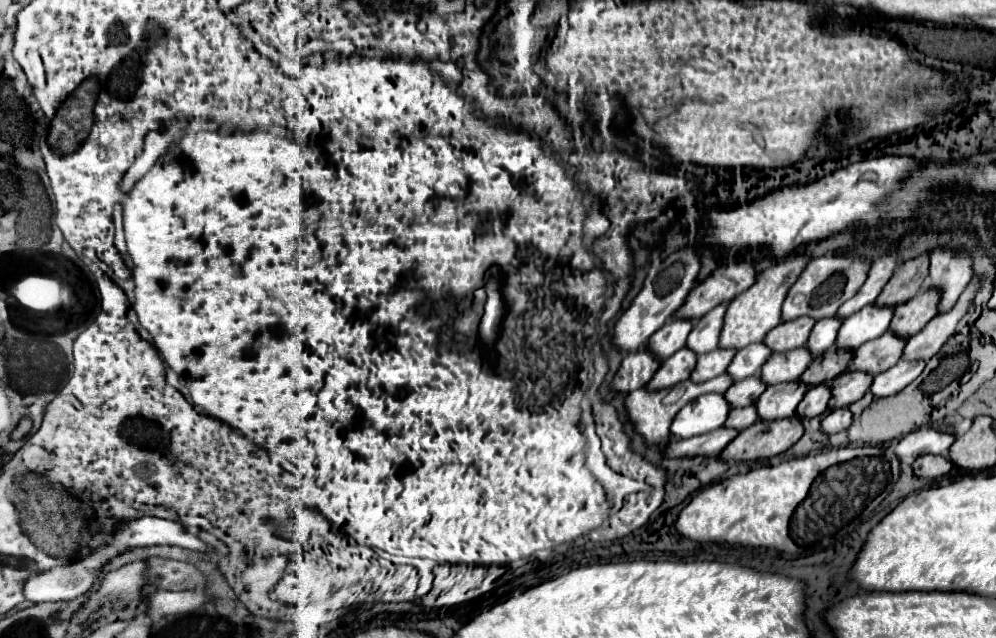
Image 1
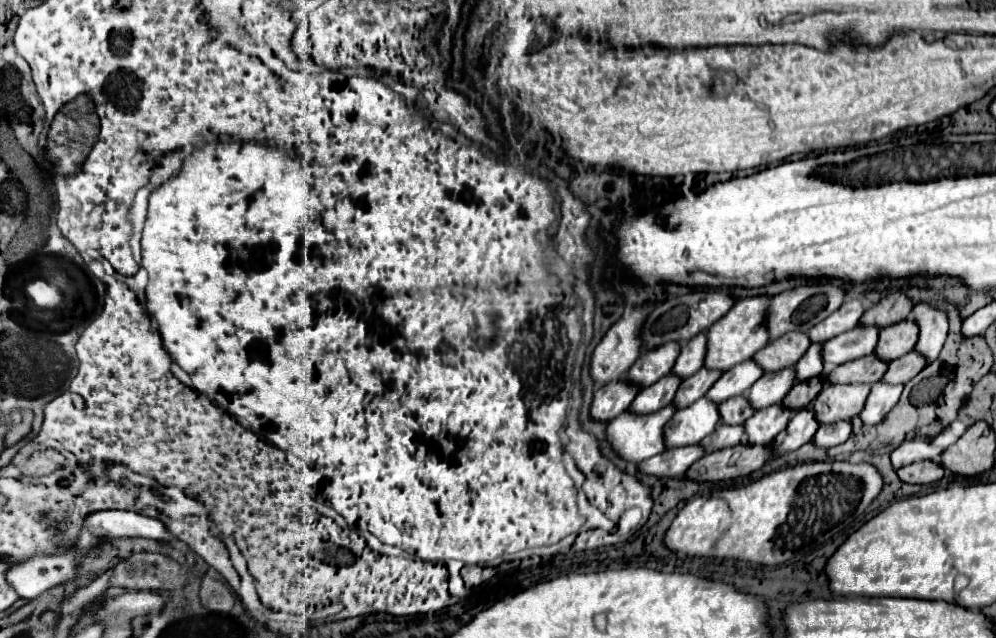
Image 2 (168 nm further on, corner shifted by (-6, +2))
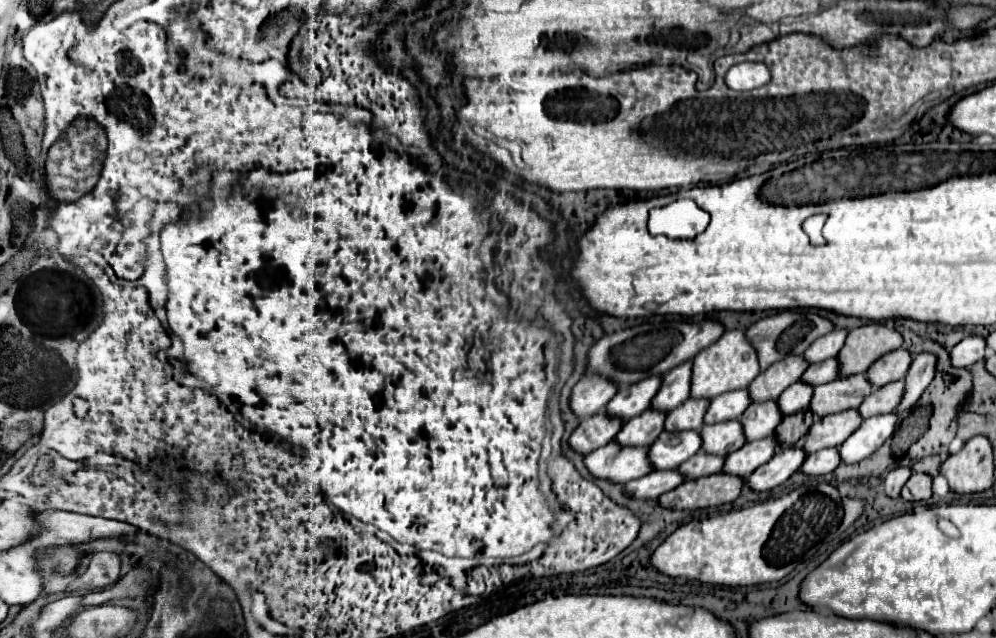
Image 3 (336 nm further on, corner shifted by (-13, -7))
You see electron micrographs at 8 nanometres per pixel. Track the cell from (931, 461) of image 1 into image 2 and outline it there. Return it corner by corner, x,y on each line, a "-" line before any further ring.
925,460
925,462
915,462
899,468
897,476
901,482
907,482
907,484
929,484
943,478
943,468
939,464

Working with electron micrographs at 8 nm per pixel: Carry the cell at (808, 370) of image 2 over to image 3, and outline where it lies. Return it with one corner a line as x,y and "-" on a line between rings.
796,381
794,385
790,385
790,389
786,389
786,393
782,393
782,397
778,397
782,415
790,415
790,413
798,413
798,411
806,409
810,405
812,393
814,393
814,387
810,383

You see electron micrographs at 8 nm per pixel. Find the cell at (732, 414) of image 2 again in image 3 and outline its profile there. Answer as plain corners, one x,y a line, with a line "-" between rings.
738,419
716,425
704,425
700,433
704,451
714,455
730,455
734,449
740,449
746,443
746,435

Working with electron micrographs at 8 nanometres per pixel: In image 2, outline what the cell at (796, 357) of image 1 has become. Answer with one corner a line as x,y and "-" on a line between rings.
785,368
773,374
763,374
747,392
747,402
753,410
763,410
767,406
779,404
783,396
791,390
795,380
793,368

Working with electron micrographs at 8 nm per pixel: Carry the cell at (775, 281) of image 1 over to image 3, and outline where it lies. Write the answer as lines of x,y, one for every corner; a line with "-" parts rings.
744,329
726,331
714,345
702,349
698,357
694,357
694,375
692,375
692,397
708,397
714,399
718,393
734,391
748,387
750,381
760,373
758,355
752,343
746,337

